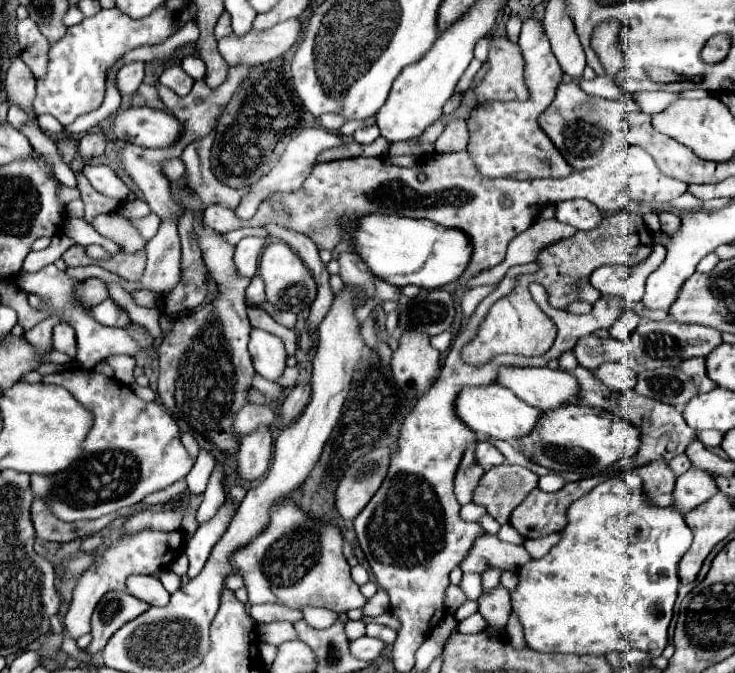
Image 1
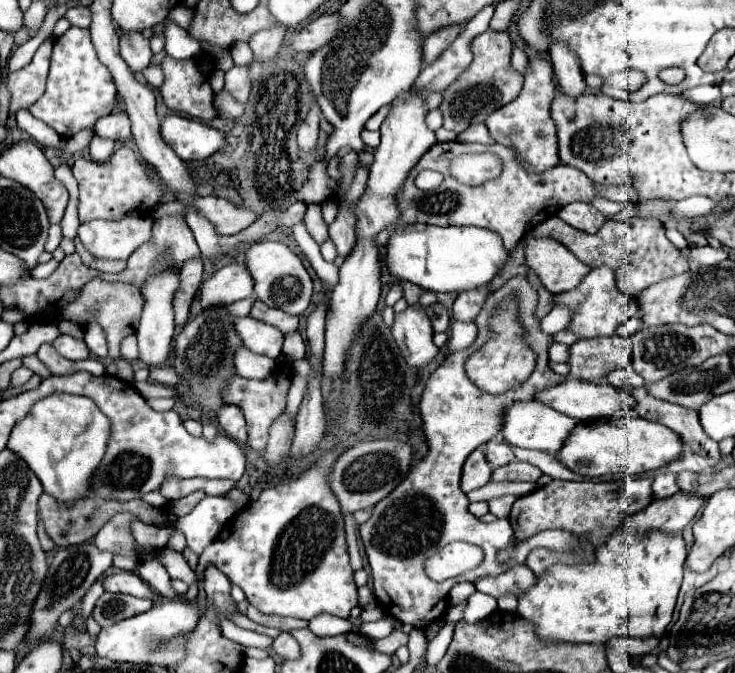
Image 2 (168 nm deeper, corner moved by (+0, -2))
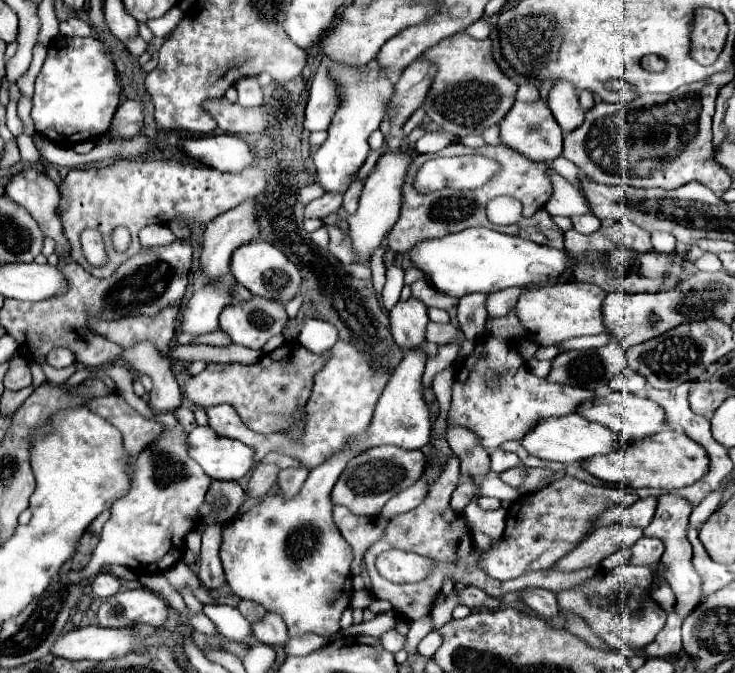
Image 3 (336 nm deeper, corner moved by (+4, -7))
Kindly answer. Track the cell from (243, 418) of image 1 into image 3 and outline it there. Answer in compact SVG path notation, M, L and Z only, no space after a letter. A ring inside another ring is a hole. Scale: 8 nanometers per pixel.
M337 341L331 351L333 351L333 357L325 363L323 371L315 375L315 385L313 385L311 397L307 401L307 407L305 407L307 419L305 419L303 435L299 441L287 437L283 431L273 433L273 435L261 435L261 433L251 431L249 427L245 427L245 423L241 423L241 417L237 415L237 411L231 405L209 407L207 409L209 427L221 437L239 439L239 441L247 443L249 447L255 447L257 463L263 459L265 453L279 451L283 455L297 459L309 471L313 467L319 467L321 463L325 463L325 459L331 459L333 455L343 451L343 447L345 447L345 443L349 443L349 439L355 439L357 435L365 433L365 427L369 427L369 423L373 419L375 403L381 397L381 391L385 389L385 385L389 381L389 373L383 367L375 369L373 357L359 351L351 343Z

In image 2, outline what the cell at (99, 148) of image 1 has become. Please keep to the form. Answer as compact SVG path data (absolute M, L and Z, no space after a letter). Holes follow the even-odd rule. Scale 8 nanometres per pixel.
M109 114L95 124L95 136L105 140L127 140L131 136L131 122L127 114Z

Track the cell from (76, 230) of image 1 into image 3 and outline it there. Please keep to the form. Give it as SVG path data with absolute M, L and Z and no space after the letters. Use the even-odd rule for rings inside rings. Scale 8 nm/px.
M93 229L83 231L81 233L81 245L83 245L83 253L91 265L103 265L105 263L107 253L105 253L103 239L101 239L99 231L93 231Z

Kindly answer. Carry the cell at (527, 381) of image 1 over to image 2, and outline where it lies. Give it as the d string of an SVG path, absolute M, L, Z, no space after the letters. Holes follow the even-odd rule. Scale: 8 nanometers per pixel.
M567 378L559 382L557 386L549 386L545 390L539 390L535 394L537 402L545 402L547 406L553 406L553 410L561 410L561 414L569 414L571 418L577 418L581 422L593 422L603 418L613 418L621 410L633 410L635 398L629 396L623 390L617 390L609 384L593 384L593 382L581 382L577 378Z

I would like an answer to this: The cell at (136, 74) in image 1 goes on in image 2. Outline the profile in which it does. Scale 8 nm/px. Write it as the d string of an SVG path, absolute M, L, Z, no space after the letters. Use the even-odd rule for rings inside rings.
M123 32L121 36L121 58L127 62L133 74L143 72L149 66L153 52L149 50L149 40L141 32Z

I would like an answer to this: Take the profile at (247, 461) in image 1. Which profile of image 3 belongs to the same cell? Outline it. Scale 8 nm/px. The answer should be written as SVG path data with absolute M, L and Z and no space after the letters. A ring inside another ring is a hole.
M297 339L283 343L273 353L263 355L257 363L243 365L243 363L209 363L207 369L195 377L191 377L185 385L185 395L201 407L211 405L231 405L243 423L257 431L257 433L273 433L283 431L295 425L295 421L301 417L299 409L307 403L313 387L313 377L317 371L323 369L323 365L329 359L329 351L323 355L311 353L305 349Z

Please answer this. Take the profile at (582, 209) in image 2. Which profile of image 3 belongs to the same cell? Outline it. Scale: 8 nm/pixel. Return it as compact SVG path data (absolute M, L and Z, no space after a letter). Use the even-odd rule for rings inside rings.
M591 213L571 217L571 221L573 221L573 229L579 231L579 233L583 233L583 235L595 233L595 231L601 227L601 221L599 221L595 215L591 215Z

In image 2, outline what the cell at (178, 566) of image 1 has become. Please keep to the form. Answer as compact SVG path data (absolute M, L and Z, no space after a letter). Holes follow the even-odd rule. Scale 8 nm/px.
M333 448L321 454L317 464L297 480L265 490L255 502L235 514L219 538L205 548L195 574L201 578L207 566L215 566L239 586L249 604L263 614L311 620L327 612L349 618L349 612L359 604L357 586L349 566L343 514L327 484L329 468L343 450L345 448Z

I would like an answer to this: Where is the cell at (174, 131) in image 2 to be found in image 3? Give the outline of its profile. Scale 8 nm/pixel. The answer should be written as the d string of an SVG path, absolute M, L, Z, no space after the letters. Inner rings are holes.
M227 133L201 139L185 139L181 147L199 163L227 173L243 171L245 167L251 167L255 161L255 155L249 149L249 145L241 137Z

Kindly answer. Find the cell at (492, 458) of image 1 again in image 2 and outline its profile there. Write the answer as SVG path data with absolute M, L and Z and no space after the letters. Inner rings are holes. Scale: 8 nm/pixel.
M487 442L485 444L485 458L487 458L489 466L495 470L499 466L509 464L515 456L513 456L513 450L507 442Z

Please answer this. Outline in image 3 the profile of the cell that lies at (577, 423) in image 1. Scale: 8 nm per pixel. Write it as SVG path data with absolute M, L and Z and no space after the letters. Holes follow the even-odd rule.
M661 431L657 435L651 435L649 439L633 441L629 449L619 449L609 455L597 455L585 461L583 467L591 475L603 481L623 483L625 487L631 487L631 489L657 487L657 489L673 491L673 489L681 489L681 487L697 483L697 479L701 479L705 471L709 471L709 457L705 447L689 439L685 433Z

